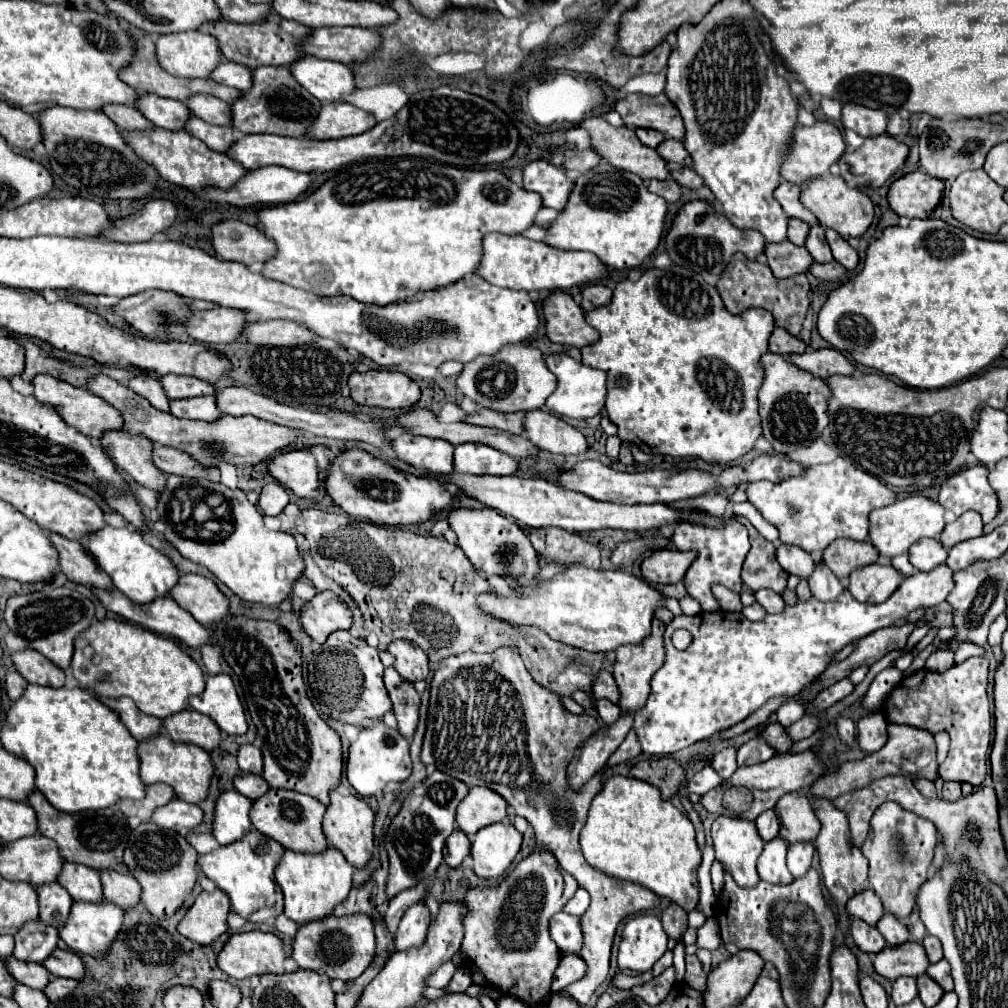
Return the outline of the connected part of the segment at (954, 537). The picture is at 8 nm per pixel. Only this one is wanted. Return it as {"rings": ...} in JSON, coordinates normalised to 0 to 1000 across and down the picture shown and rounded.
{"rings":[[[960,507],[960,509],[952,511],[946,519],[942,519],[942,521],[937,523],[937,527],[933,529],[933,539],[938,545],[942,545],[942,543],[946,543],[952,537],[972,533],[974,529],[976,529],[976,519],[974,519],[972,509]]]}

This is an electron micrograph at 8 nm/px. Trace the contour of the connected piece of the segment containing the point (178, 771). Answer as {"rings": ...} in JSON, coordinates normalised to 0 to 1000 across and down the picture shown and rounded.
{"rings":[[[155,729],[151,733],[137,737],[137,751],[139,751],[139,769],[145,779],[165,777],[173,781],[177,793],[192,799],[196,799],[206,791],[208,775],[212,771],[214,761],[210,757],[210,751],[202,743],[194,739],[179,739],[167,733],[165,729]]]}

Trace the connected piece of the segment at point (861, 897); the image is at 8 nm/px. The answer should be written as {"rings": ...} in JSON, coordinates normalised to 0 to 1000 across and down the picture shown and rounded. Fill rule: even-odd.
{"rings":[[[859,882],[851,888],[847,888],[845,892],[841,892],[839,906],[843,910],[859,914],[861,918],[869,918],[873,914],[873,910],[877,908],[877,902],[875,902],[873,890],[869,890],[869,886],[865,882]]]}

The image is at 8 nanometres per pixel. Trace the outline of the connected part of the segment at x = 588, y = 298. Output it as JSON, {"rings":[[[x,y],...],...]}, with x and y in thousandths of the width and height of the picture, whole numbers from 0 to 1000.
{"rings":[[[597,281],[583,283],[577,289],[577,307],[581,311],[587,309],[587,307],[593,307],[597,303],[603,303],[603,299],[607,299],[607,289],[601,283],[597,283]]]}

